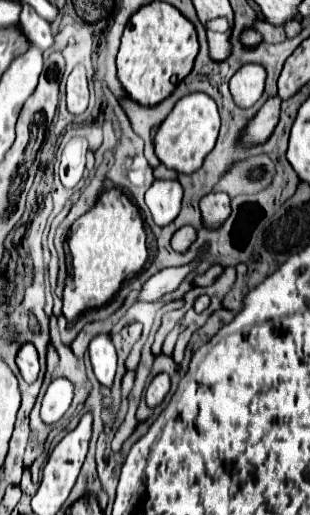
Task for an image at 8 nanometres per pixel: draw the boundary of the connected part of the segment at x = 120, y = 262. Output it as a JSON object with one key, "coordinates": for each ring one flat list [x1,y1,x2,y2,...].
{"coordinates":[[118,187,102,193,96,205,74,223,68,237,68,249,72,257,72,289,64,291,62,313,68,321,74,321,84,311,108,303,124,279,136,275,146,265,146,231,138,207]]}

